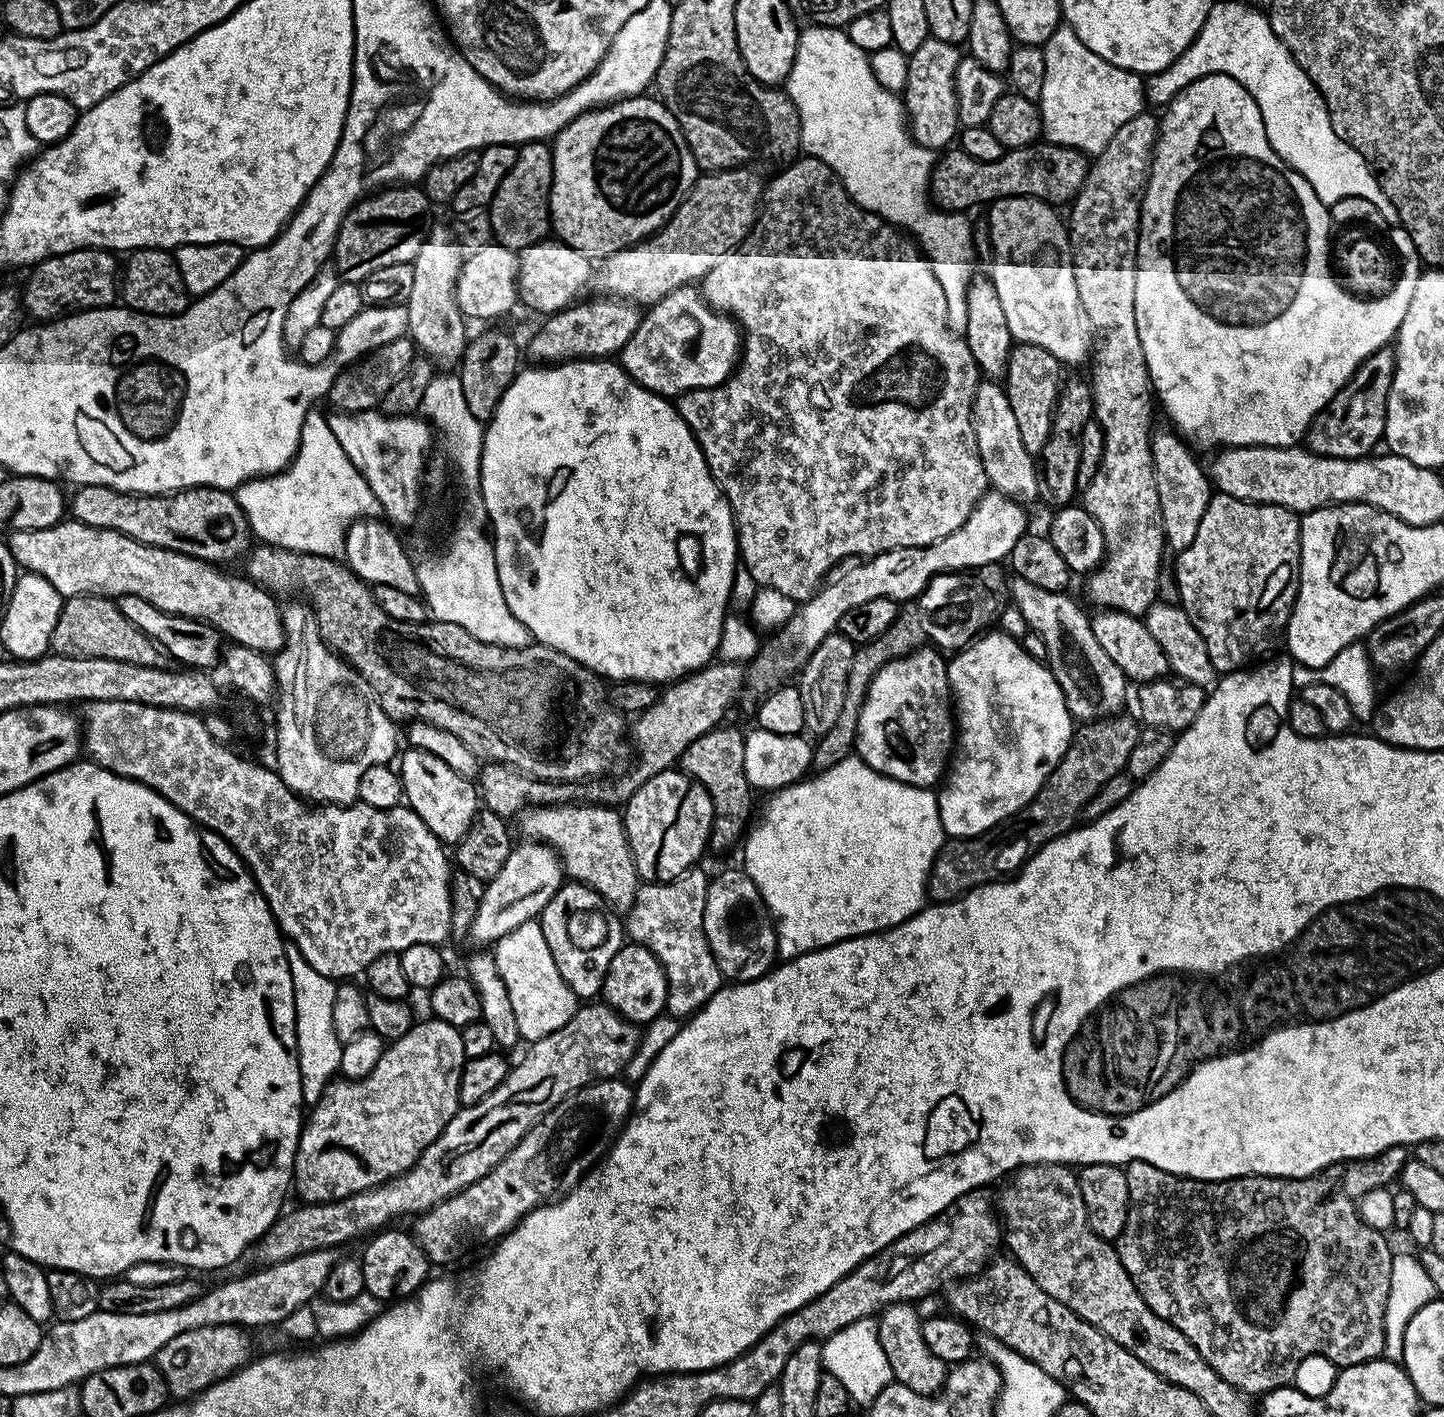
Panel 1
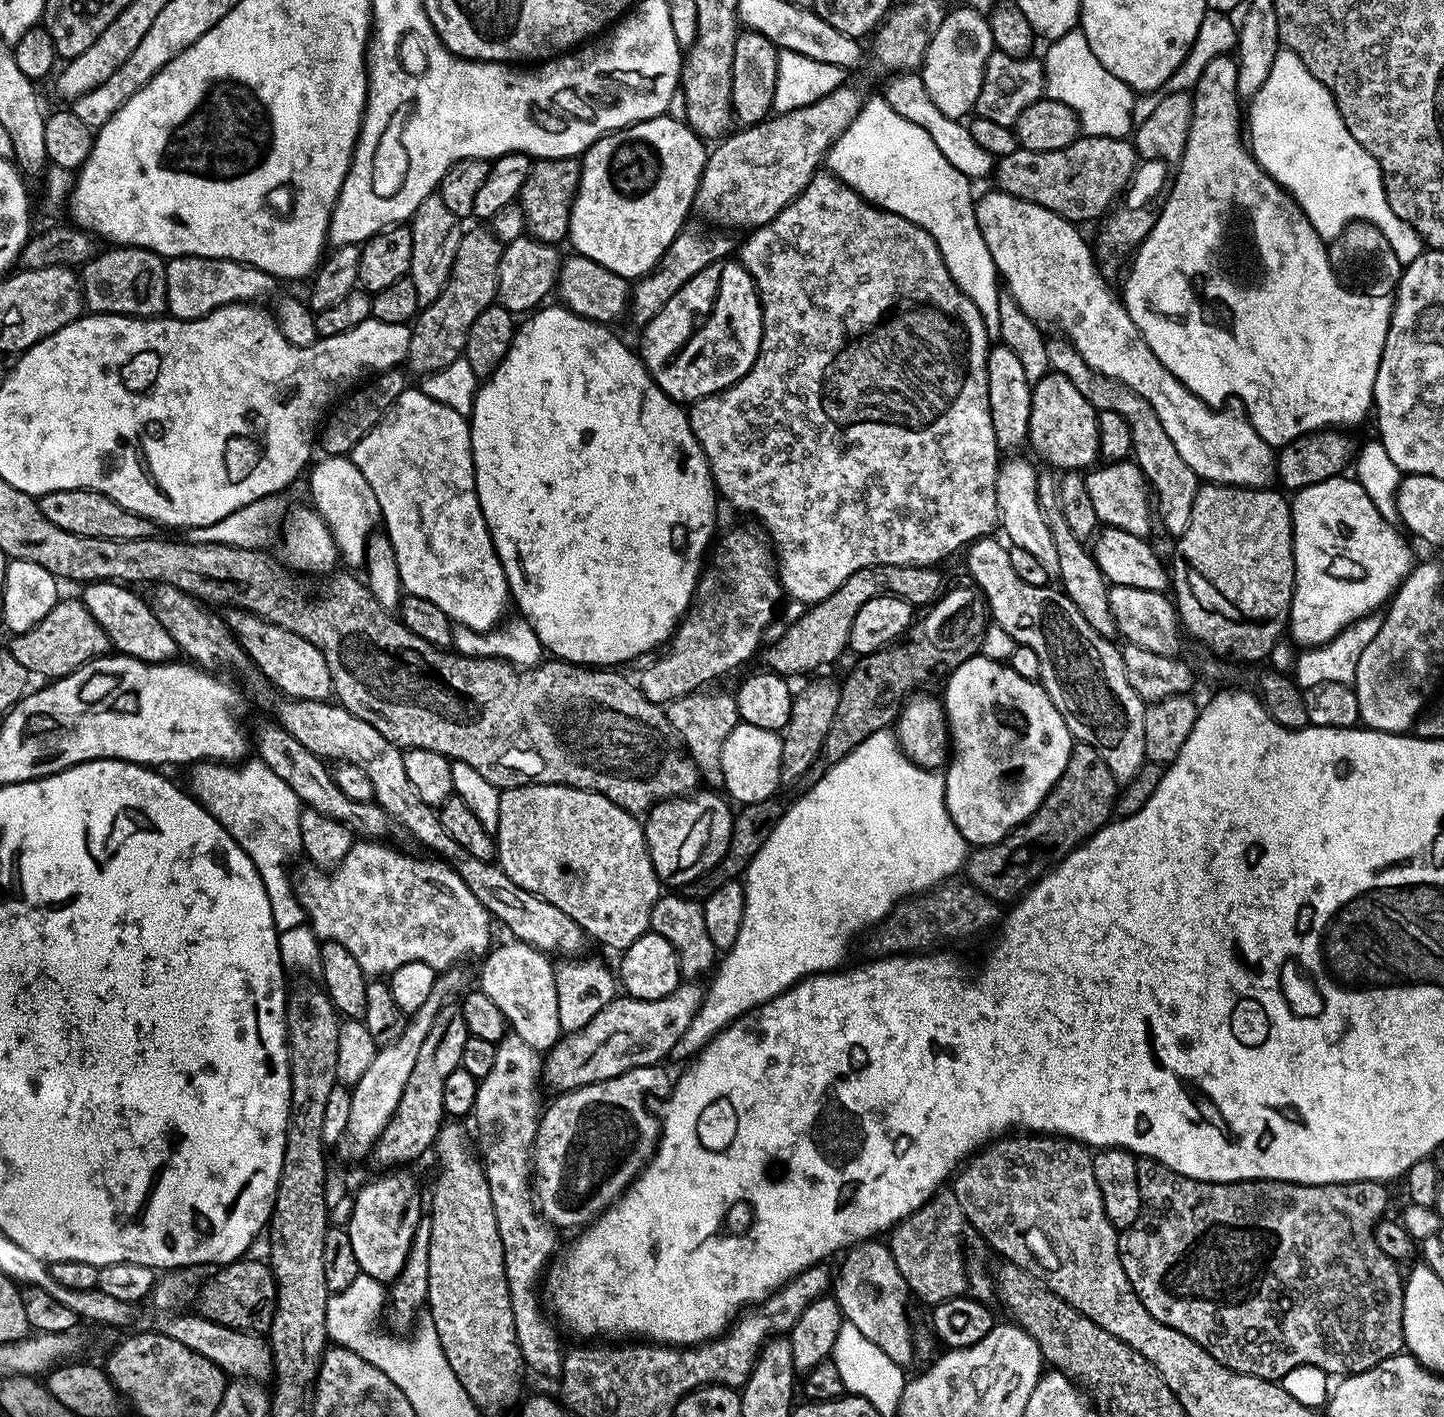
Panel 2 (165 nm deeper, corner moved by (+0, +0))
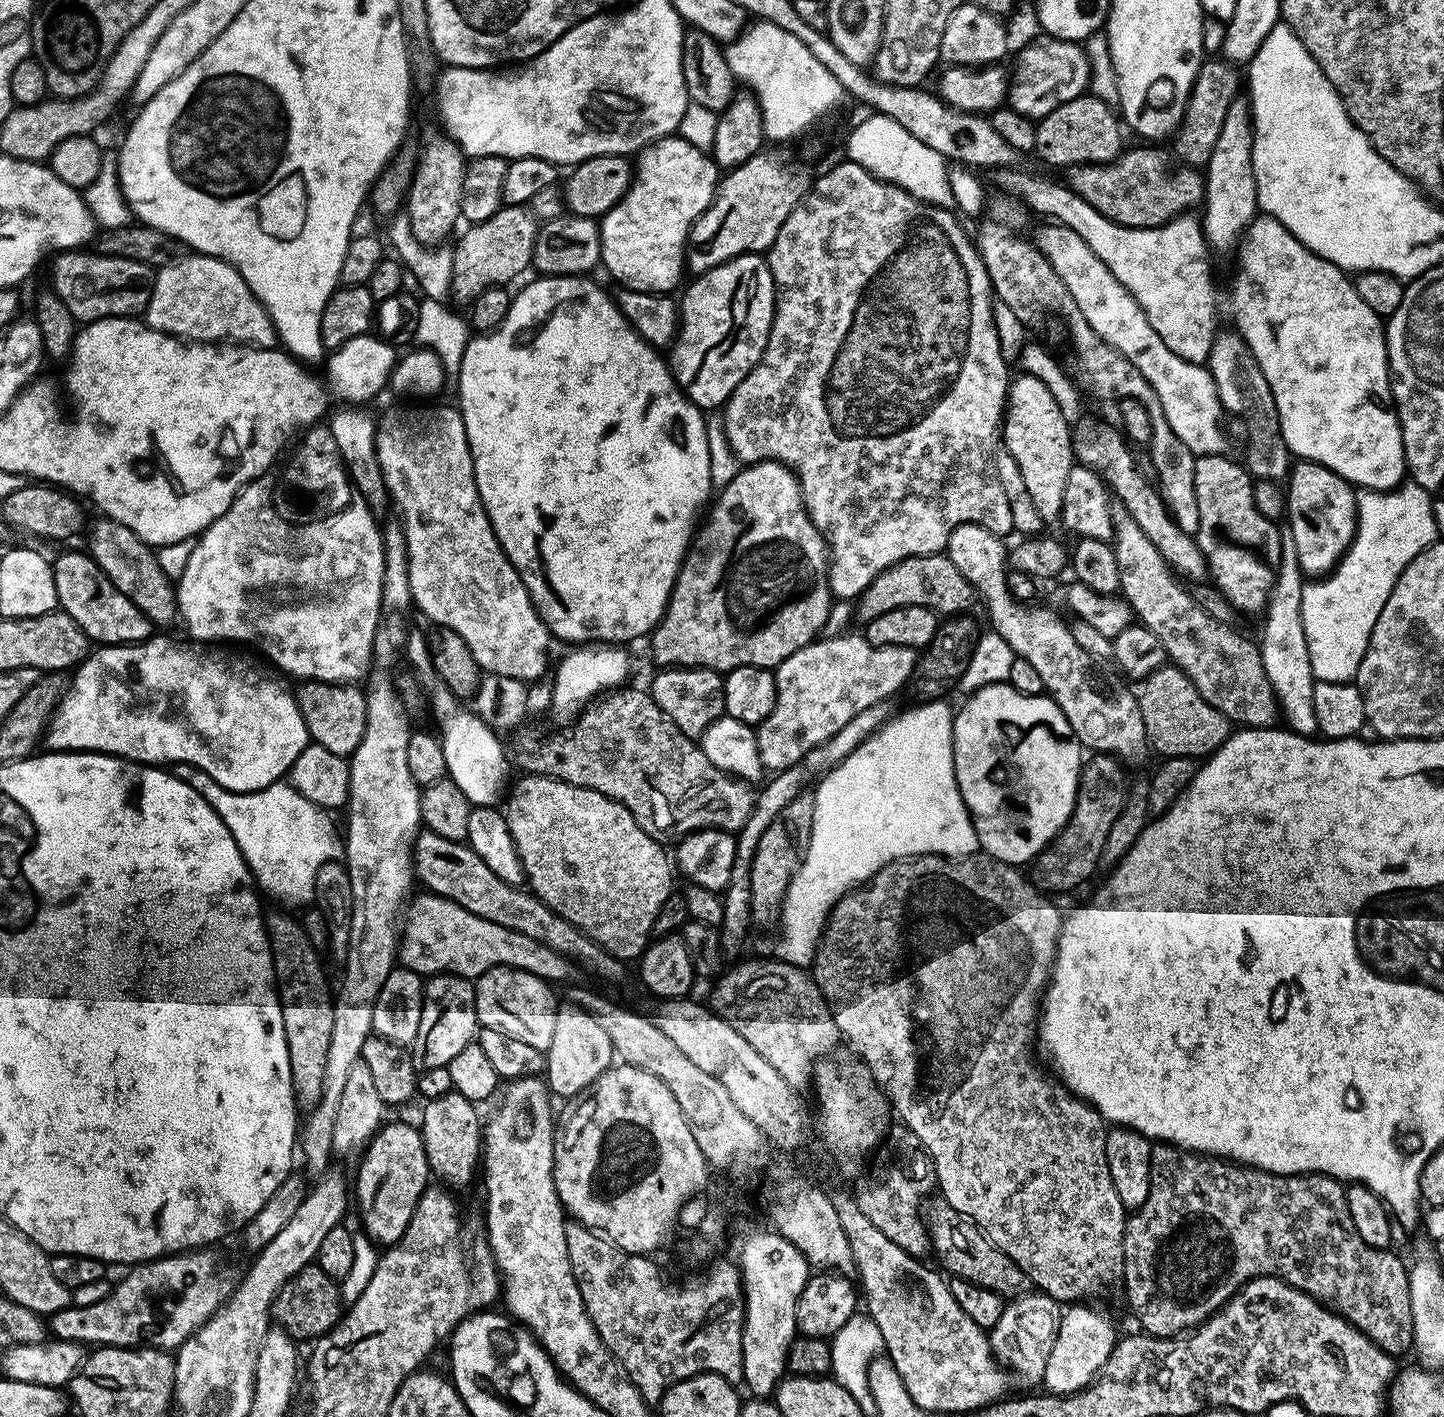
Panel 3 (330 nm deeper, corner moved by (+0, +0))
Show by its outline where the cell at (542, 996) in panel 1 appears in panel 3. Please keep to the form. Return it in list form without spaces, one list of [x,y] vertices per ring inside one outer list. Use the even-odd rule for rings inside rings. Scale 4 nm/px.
[[[491,968],[489,972],[484,973],[483,976],[479,977],[475,981],[476,986],[476,1018],[477,1021],[483,1027],[493,1028],[494,1030],[502,1030],[502,1034],[510,1034],[510,1038],[519,1038],[521,1042],[527,1042],[530,1046],[534,1046],[538,1051],[547,1053],[550,1042],[554,1039],[554,1018],[556,1017],[556,1010],[558,1007],[558,1001],[552,997],[549,981],[538,978],[534,974],[529,972],[523,972],[521,968]]]

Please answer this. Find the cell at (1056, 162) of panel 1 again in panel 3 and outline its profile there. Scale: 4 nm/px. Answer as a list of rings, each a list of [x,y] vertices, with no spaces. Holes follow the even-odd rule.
[[[1140,146],[1121,151],[1115,160],[1105,164],[1067,165],[1066,183],[1081,199],[1094,206],[1098,214],[1113,220],[1121,228],[1157,228],[1168,224],[1176,216],[1183,216],[1199,209],[1204,203],[1204,172],[1188,162],[1177,163],[1177,168],[1168,161],[1168,156],[1160,146]]]

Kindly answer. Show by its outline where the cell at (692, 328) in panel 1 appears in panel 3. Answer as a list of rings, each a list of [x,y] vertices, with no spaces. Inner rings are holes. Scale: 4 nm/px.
[[[760,254],[735,256],[691,282],[693,284],[688,289],[683,289],[684,300],[682,296],[679,301],[680,330],[666,359],[676,385],[685,396],[701,410],[716,410],[728,403],[738,382],[742,382],[752,367],[760,363],[764,348],[768,345],[772,316],[776,312],[776,283],[772,281],[767,259]]]

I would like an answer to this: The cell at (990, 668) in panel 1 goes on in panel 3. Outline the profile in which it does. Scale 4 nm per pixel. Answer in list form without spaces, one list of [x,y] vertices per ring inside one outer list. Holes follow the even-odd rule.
[[[999,683],[978,689],[965,700],[968,701],[952,718],[954,774],[958,790],[973,815],[972,825],[980,839],[980,848],[993,860],[1009,866],[1027,865],[1052,843],[1074,810],[1080,785],[1082,745],[1073,734],[1066,714],[1062,714],[1047,694],[1022,694],[1009,683]]]

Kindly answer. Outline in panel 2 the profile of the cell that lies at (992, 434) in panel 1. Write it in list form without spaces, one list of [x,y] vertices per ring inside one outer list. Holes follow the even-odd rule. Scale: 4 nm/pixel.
[[[1005,459],[1000,466],[1000,473],[996,479],[998,490],[998,510],[1000,511],[999,527],[1004,528],[1008,535],[1007,543],[1014,548],[1027,550],[1034,554],[1042,566],[1050,574],[1058,573],[1058,550],[1054,547],[1054,534],[1050,534],[1050,526],[1038,506],[1038,494],[1036,493],[1037,469],[1032,469],[1024,460]]]

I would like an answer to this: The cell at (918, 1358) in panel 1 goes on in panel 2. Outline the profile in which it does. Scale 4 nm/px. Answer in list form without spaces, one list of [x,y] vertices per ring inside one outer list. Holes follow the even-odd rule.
[[[873,1238],[865,1240],[862,1244],[852,1245],[843,1253],[842,1259],[844,1261],[841,1262],[840,1269],[835,1269],[834,1283],[831,1285],[830,1292],[838,1302],[845,1321],[853,1324],[864,1337],[870,1338],[870,1342],[874,1342],[874,1346],[878,1346],[878,1350],[882,1350],[882,1354],[887,1354],[894,1363],[907,1366],[916,1352],[916,1344],[912,1341],[912,1320],[908,1317],[910,1293],[902,1274],[898,1274],[894,1254],[888,1249],[887,1243]]]

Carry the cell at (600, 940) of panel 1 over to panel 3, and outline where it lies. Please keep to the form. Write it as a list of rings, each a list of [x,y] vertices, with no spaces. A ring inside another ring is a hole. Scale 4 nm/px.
[[[568,1002],[557,1007],[554,1018],[554,1039],[546,1053],[546,1083],[553,1097],[579,1097],[601,1074],[614,1064],[610,1034],[602,1030],[602,1022],[584,1008]]]

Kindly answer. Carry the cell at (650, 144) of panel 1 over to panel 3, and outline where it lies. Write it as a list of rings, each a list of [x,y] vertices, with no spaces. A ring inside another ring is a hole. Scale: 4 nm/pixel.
[[[680,134],[664,136],[641,148],[634,160],[634,175],[628,193],[604,216],[599,217],[602,254],[600,263],[625,288],[637,288],[643,292],[671,293],[679,289],[680,268],[685,267],[684,245],[692,223],[712,204],[718,187],[716,161],[696,144],[683,140]]]

